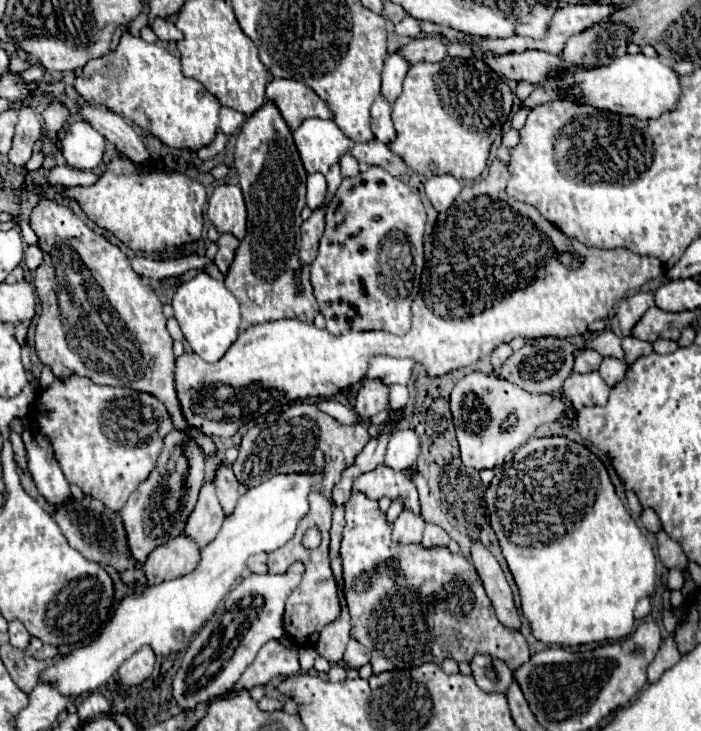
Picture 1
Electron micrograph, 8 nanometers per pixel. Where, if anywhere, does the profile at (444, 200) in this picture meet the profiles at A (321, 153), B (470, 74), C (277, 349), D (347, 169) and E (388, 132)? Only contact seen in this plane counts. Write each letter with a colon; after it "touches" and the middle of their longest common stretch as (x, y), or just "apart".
A: apart
B: touches (446, 173)
C: touches (453, 201)
D: apart
E: apart

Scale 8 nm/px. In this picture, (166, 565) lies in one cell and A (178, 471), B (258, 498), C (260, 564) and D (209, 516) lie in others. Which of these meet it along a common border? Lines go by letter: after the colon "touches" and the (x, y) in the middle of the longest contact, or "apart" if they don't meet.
A: touches (160, 546)
B: touches (178, 577)
C: apart
D: touches (192, 539)

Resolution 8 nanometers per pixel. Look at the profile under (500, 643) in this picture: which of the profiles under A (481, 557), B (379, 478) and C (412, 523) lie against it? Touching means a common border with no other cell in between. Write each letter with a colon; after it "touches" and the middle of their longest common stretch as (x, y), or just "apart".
A: touches (489, 597)
B: touches (365, 495)
C: touches (398, 542)

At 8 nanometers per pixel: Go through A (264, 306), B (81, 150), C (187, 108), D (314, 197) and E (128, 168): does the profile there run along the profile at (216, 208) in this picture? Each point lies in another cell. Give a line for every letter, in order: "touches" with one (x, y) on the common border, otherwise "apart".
A: touches (246, 209)
B: apart
C: apart
D: apart
E: touches (207, 200)

